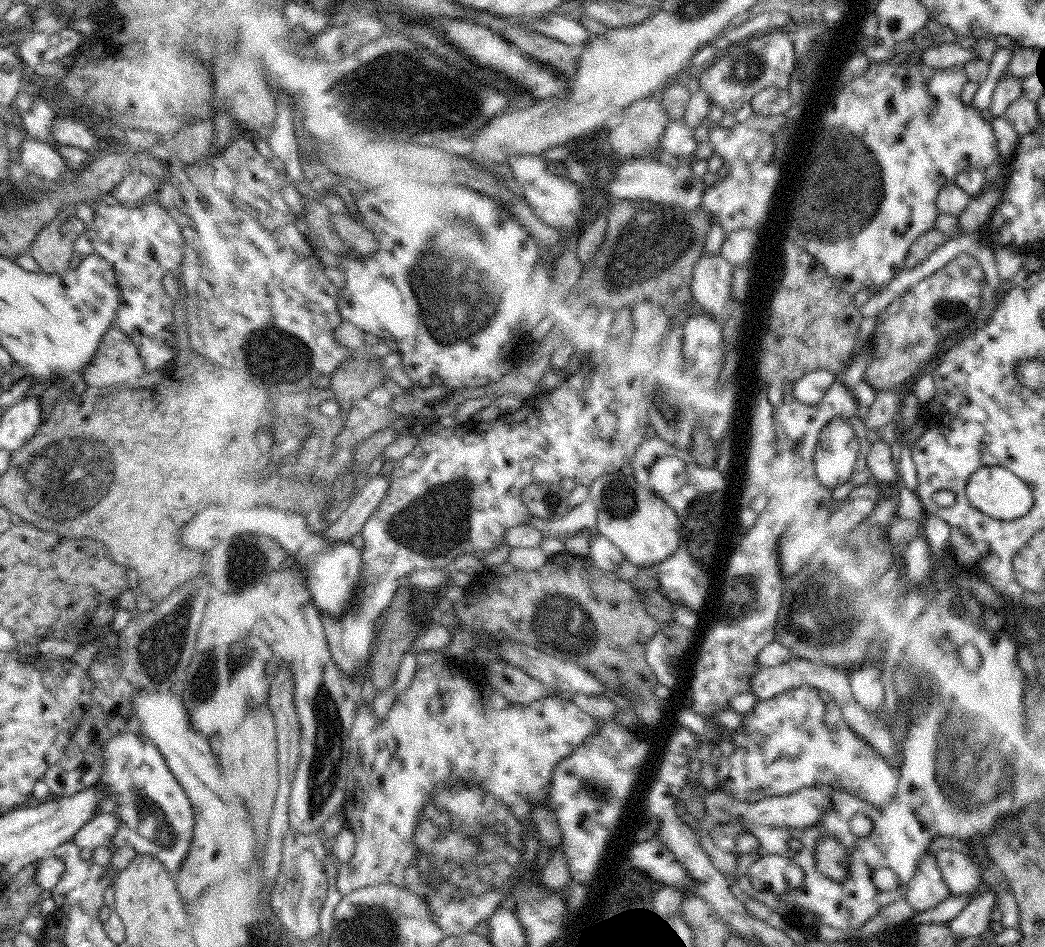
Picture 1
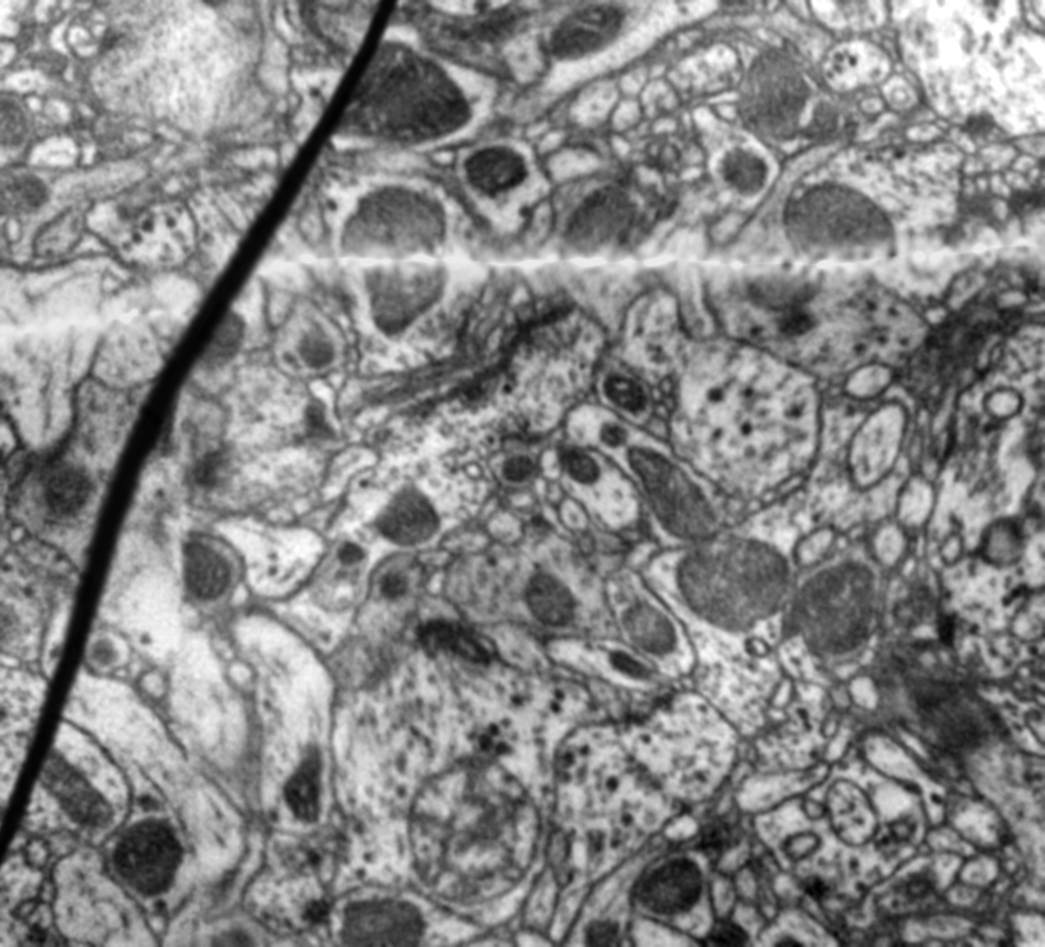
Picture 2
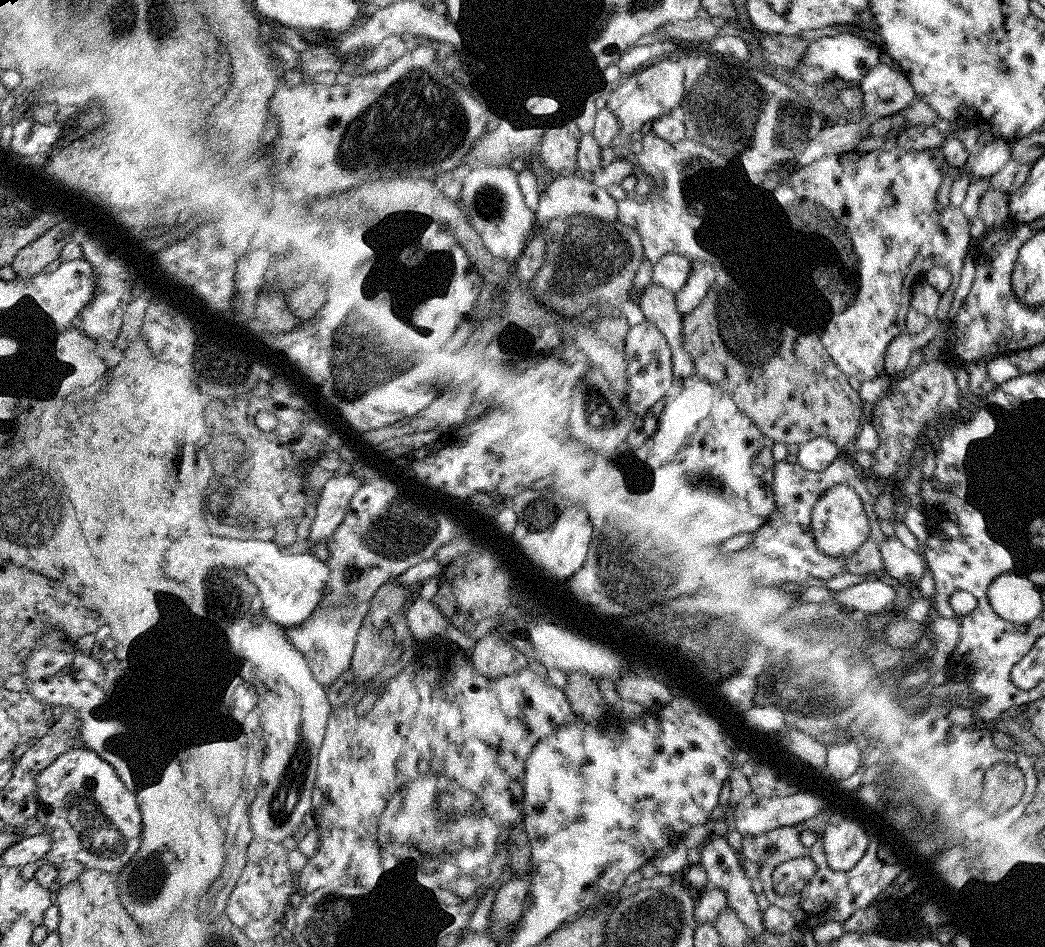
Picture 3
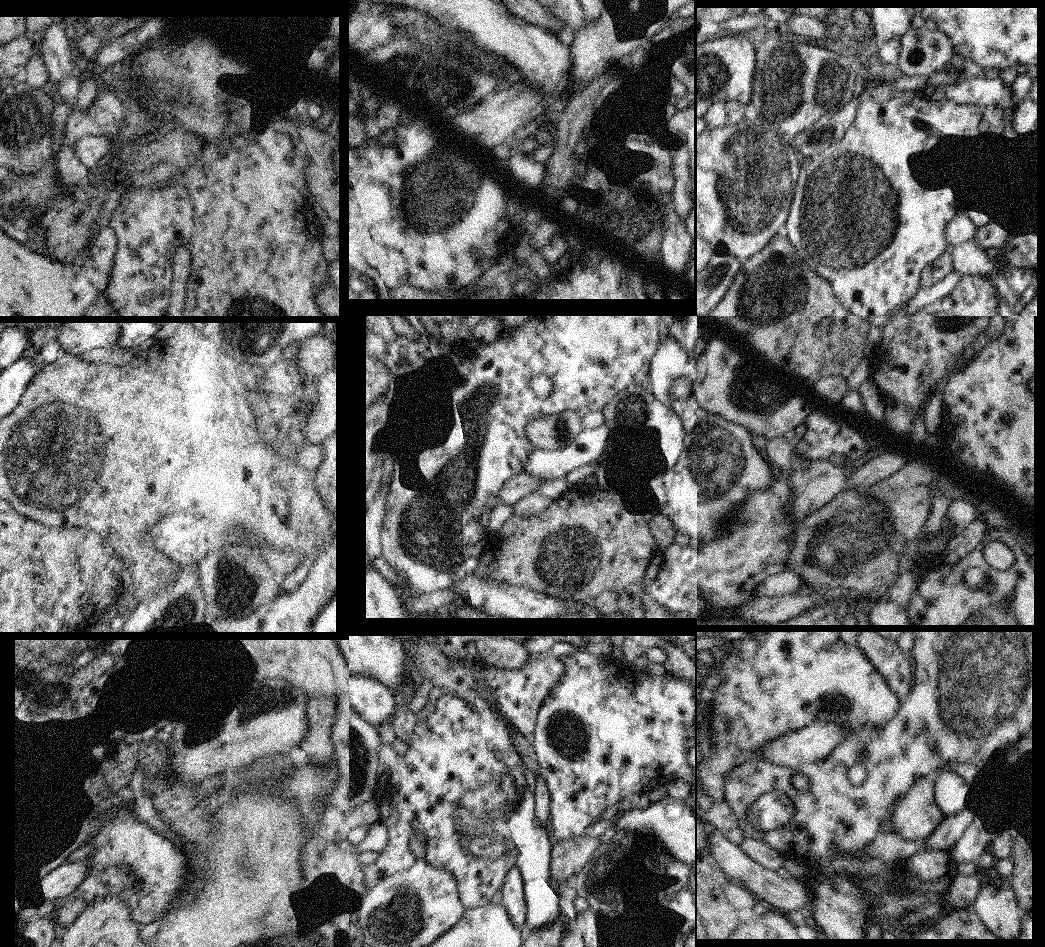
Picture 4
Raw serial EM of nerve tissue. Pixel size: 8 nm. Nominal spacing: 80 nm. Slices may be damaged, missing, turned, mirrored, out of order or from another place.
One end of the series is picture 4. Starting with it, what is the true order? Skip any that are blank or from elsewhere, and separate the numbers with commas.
4, 1, 3, 2

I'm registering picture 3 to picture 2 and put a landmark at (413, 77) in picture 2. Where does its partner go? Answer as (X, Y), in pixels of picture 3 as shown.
(436, 97)

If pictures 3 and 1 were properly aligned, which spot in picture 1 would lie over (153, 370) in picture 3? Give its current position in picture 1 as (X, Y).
(207, 370)

